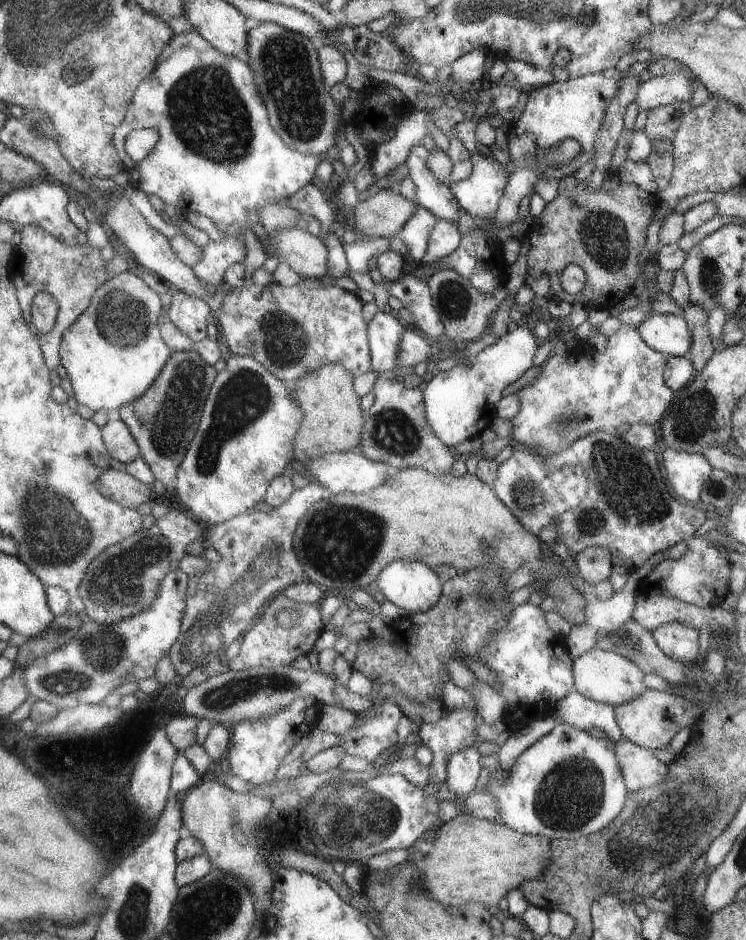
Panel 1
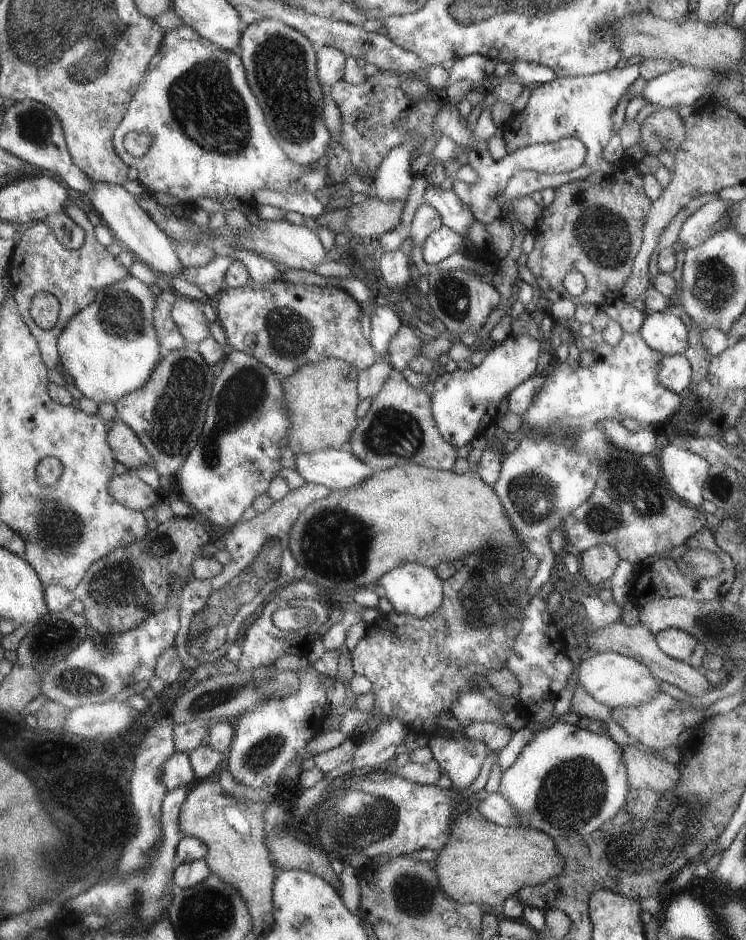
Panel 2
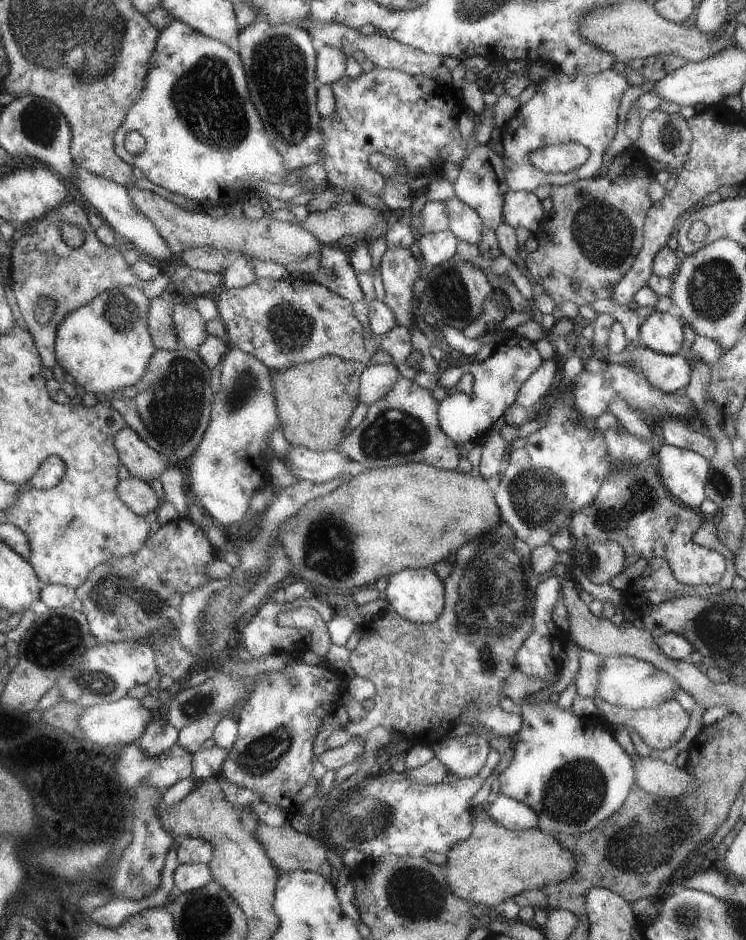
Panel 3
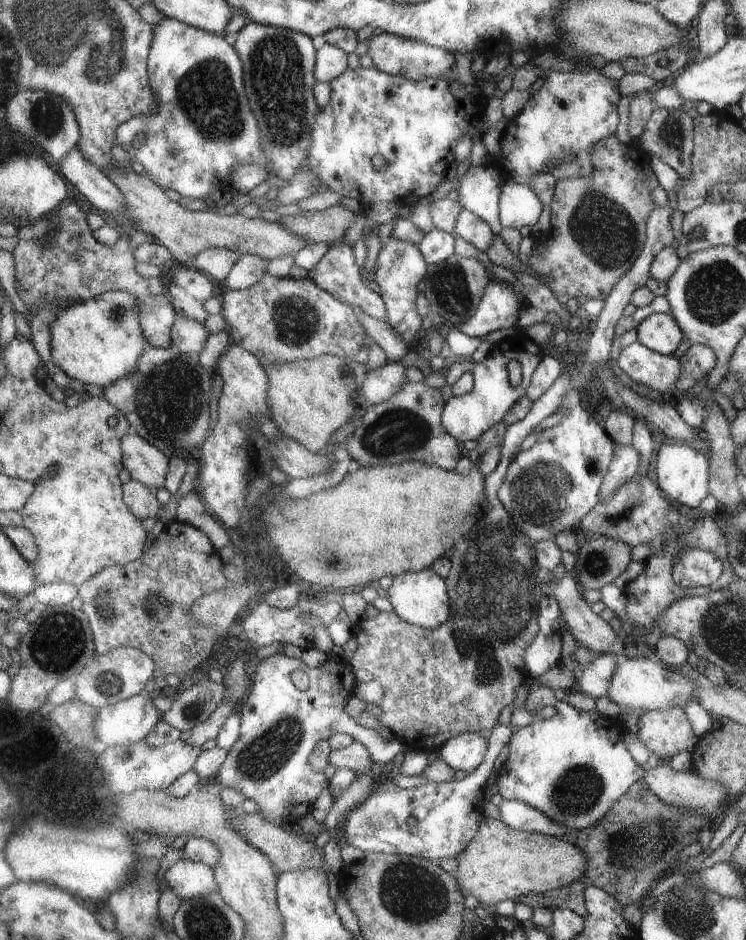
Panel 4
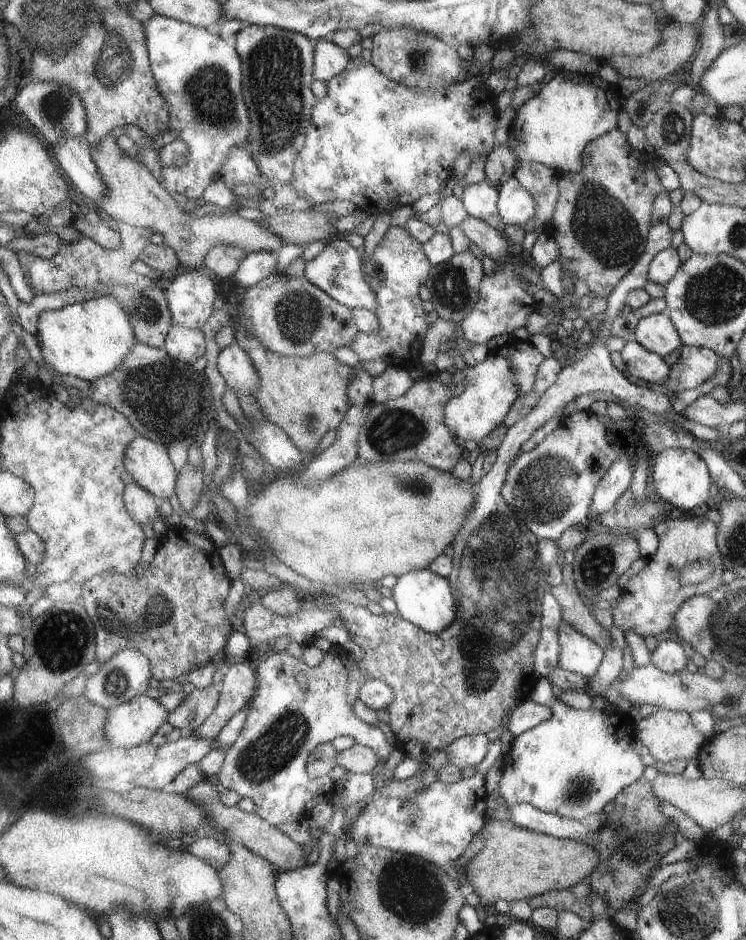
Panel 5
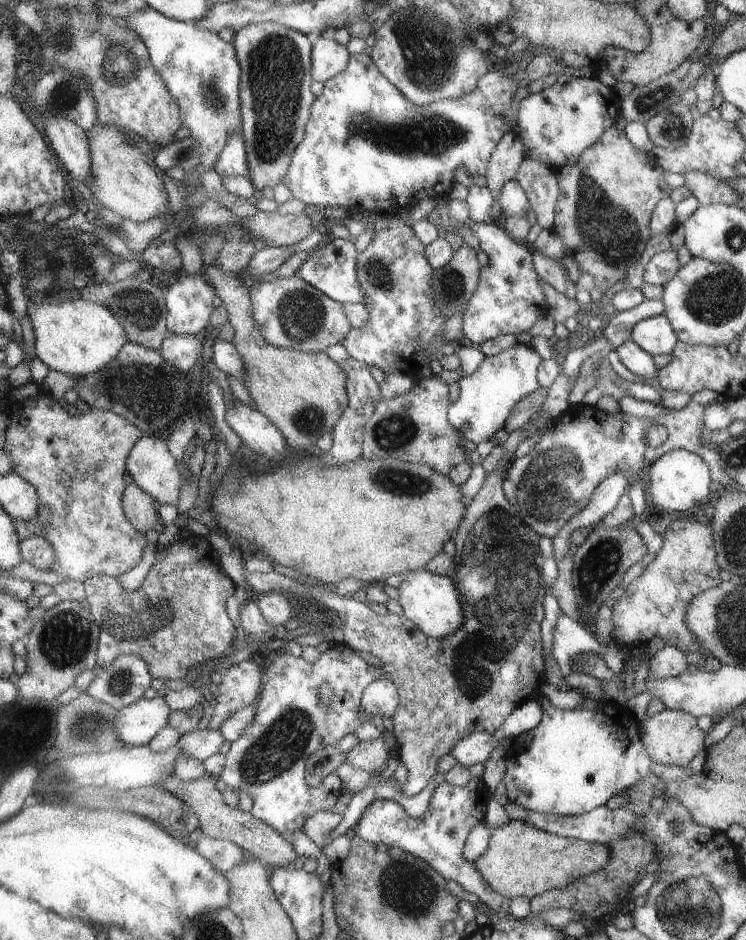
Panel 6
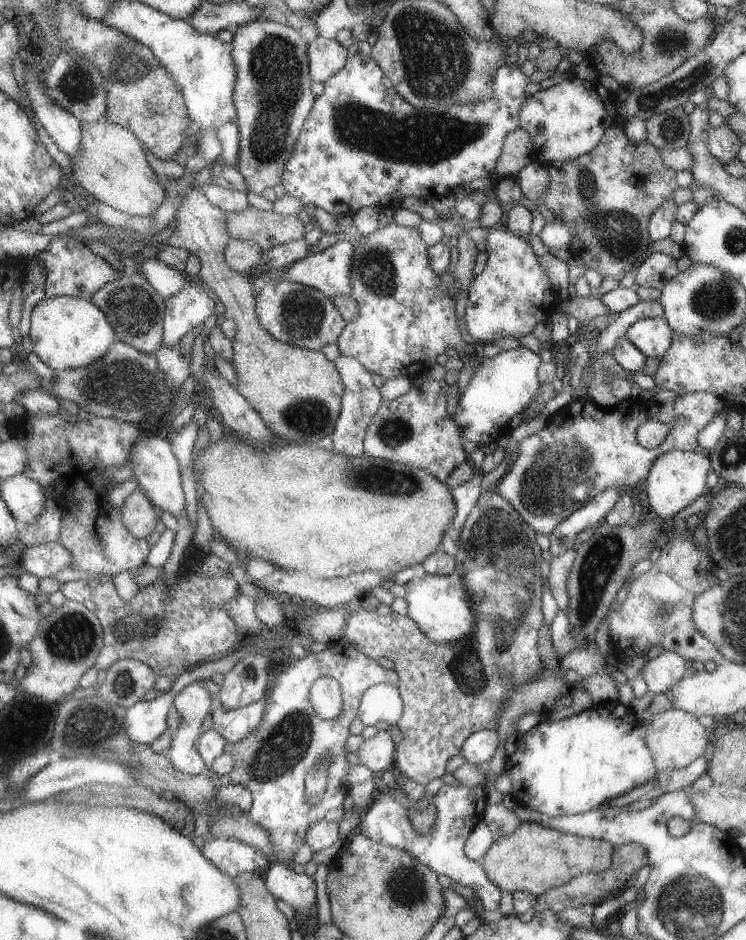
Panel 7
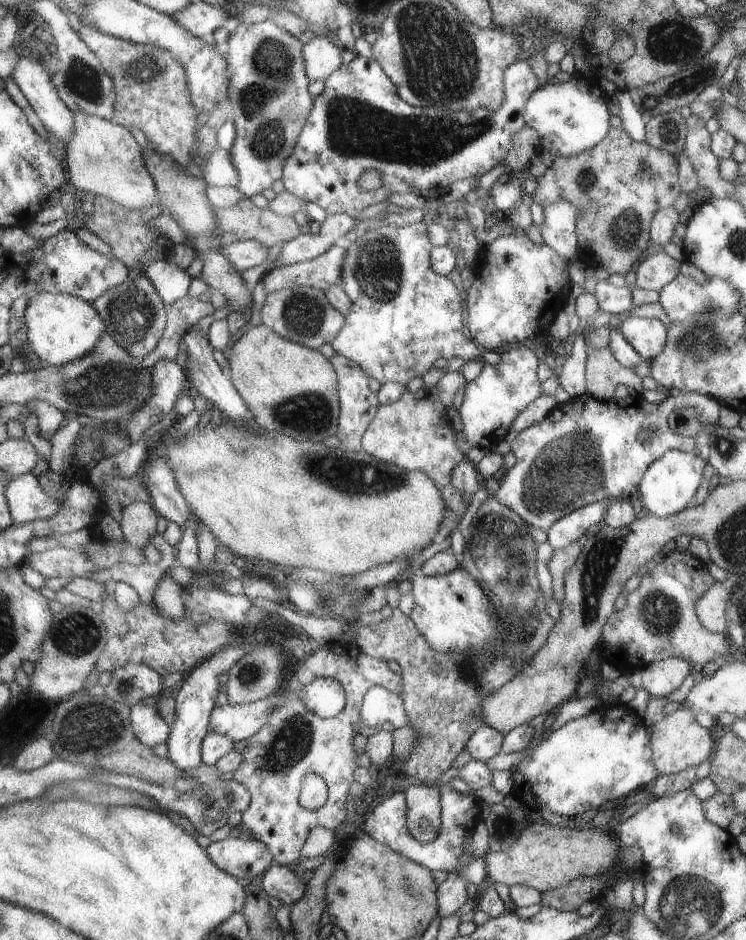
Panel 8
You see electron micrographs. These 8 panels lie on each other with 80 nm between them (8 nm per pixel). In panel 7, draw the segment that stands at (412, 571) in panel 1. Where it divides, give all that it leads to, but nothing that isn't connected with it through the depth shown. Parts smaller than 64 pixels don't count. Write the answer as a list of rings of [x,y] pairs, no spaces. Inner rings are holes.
[[[427,572],[414,576],[406,584],[405,598],[409,601],[408,615],[434,643],[453,644],[466,639],[474,629],[475,613],[465,579],[456,572],[432,575]]]

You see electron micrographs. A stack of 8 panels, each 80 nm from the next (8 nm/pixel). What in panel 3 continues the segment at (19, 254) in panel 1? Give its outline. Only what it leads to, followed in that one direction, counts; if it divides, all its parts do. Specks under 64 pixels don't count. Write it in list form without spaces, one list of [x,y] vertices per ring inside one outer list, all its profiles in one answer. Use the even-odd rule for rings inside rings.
[[[72,202],[63,203],[53,213],[49,213],[45,218],[34,223],[34,228],[29,226],[27,233],[15,242],[10,256],[9,275],[16,304],[29,334],[33,336],[38,346],[41,361],[50,369],[58,363],[57,331],[69,313],[94,301],[102,292],[117,289],[118,286],[141,287],[151,301],[172,288],[172,280],[162,270],[154,279],[139,280],[131,271],[132,264],[129,264],[125,258],[122,243],[119,242],[115,246],[102,243],[87,218],[89,216],[85,214],[81,206]],[[62,223],[80,226],[85,231],[86,239],[81,246],[70,247],[65,242],[62,235]],[[43,297],[54,299],[56,304],[54,315],[47,324],[41,324],[36,317],[37,306]]]

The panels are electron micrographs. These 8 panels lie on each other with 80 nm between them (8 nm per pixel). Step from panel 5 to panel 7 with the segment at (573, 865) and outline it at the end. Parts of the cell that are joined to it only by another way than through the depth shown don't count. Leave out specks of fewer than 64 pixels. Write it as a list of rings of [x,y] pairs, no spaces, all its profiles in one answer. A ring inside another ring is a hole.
[[[521,823],[511,834],[492,841],[487,852],[478,860],[487,878],[495,886],[507,892],[525,891],[538,897],[547,889],[564,885],[581,873],[600,873],[610,865],[614,846],[607,841],[591,837],[580,837],[542,827],[539,823]]]

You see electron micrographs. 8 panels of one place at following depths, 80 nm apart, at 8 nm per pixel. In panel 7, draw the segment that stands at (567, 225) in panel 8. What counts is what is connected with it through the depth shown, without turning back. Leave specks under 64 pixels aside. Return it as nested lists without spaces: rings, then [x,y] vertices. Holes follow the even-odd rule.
[[[553,215],[553,219],[543,225],[538,237],[547,252],[555,258],[566,261],[573,257],[569,227],[561,220],[555,219],[555,215]]]

